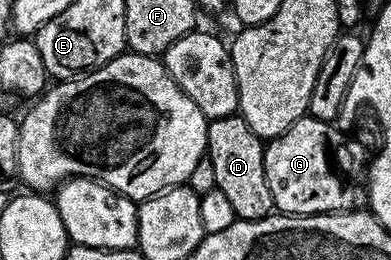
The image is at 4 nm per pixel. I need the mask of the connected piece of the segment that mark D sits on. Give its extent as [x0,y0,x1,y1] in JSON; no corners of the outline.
[206,112,275,222]

